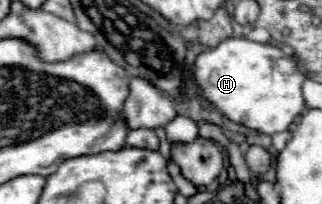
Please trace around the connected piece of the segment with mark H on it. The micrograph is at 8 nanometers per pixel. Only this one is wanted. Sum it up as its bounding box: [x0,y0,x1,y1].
[193,37,305,135]

